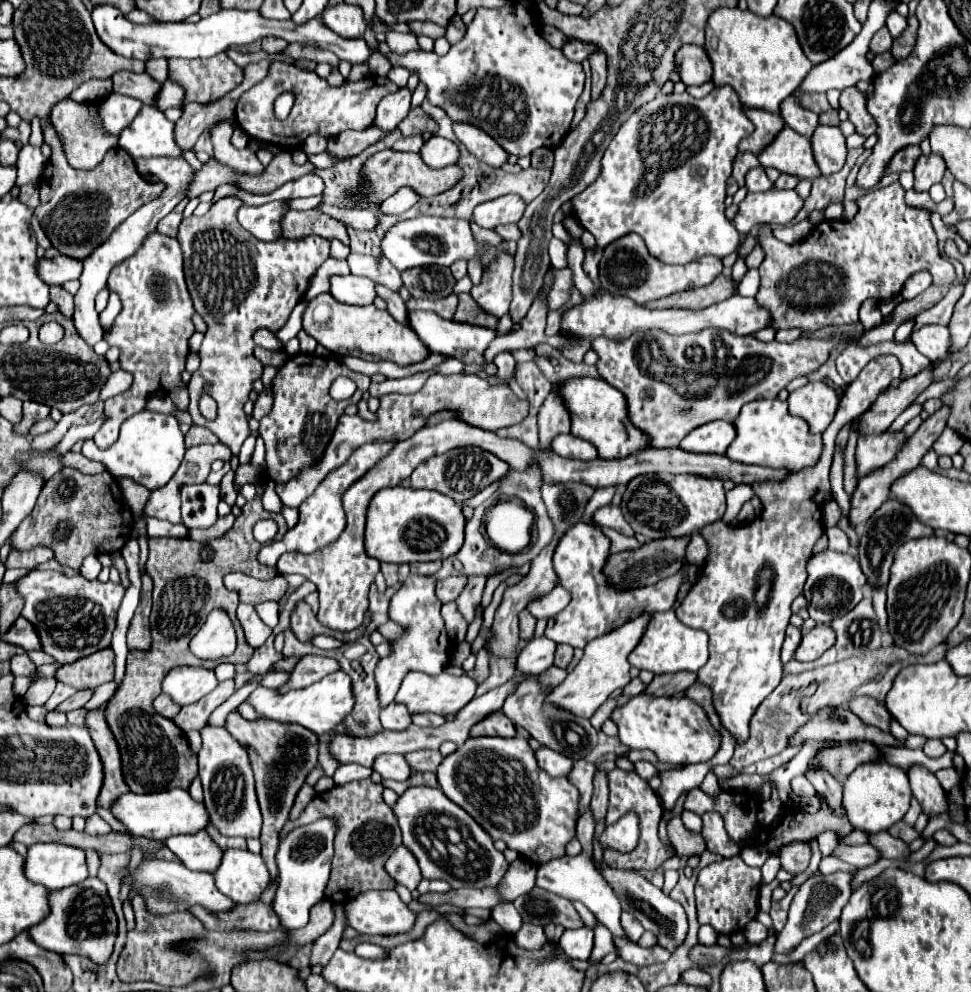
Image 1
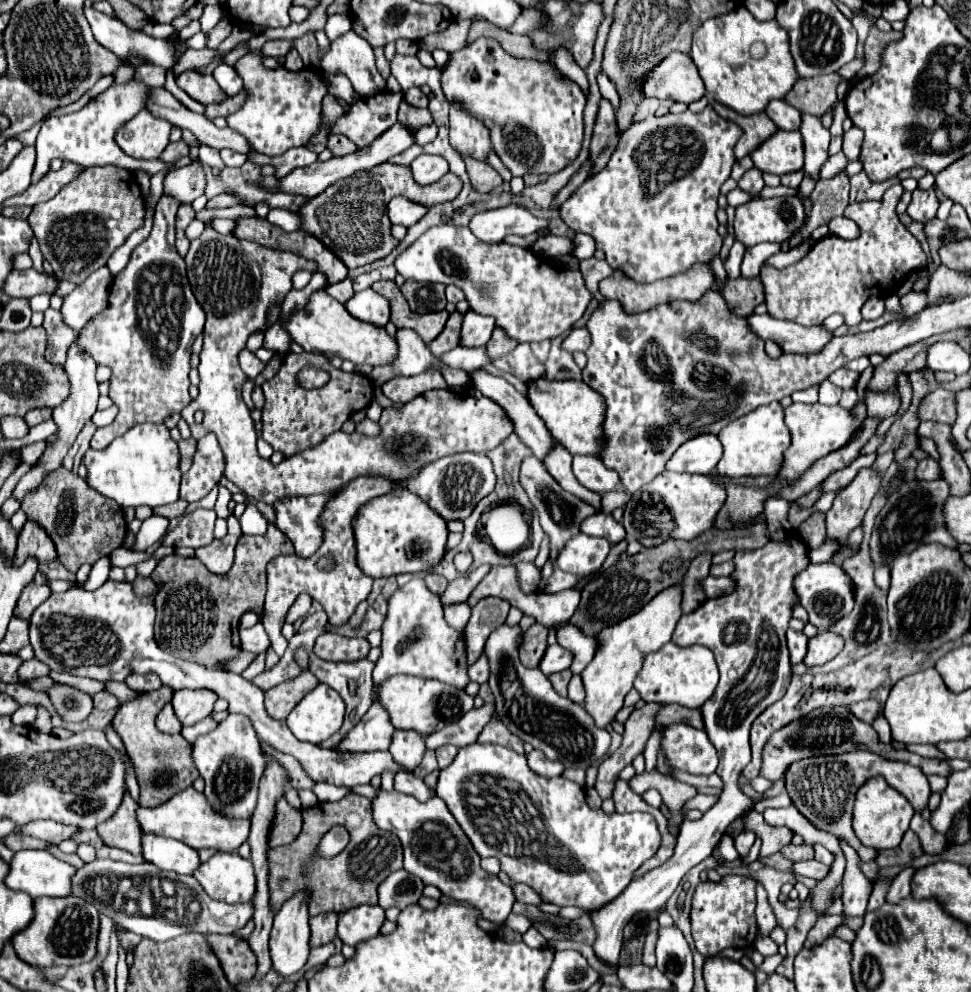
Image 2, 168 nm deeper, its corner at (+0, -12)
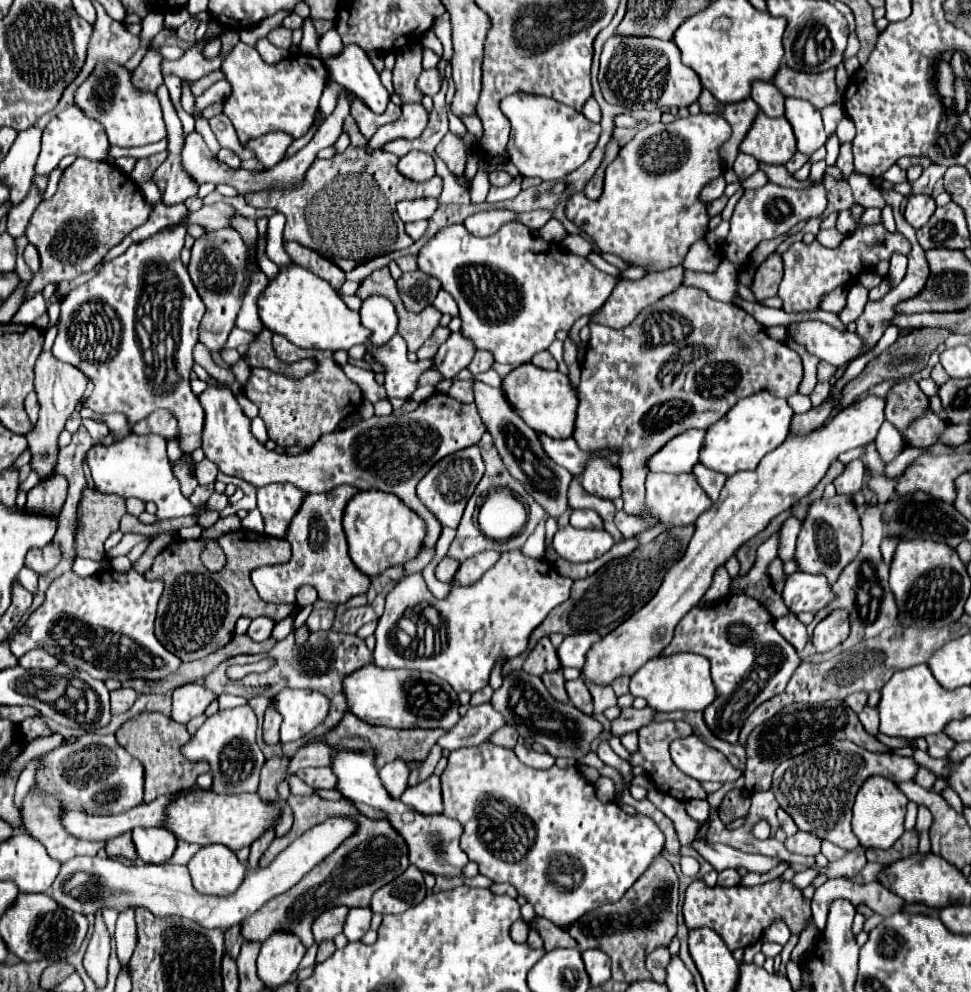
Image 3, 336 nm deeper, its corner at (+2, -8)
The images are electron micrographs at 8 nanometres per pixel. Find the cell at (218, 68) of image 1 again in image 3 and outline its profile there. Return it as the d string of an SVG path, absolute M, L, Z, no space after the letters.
M216 70L216 72L210 72L210 74L206 74L204 78L200 78L200 80L196 80L194 84L192 84L192 94L194 96L200 96L200 94L204 94L214 82L218 82L218 80L222 80L224 78L224 74L220 72L220 70Z

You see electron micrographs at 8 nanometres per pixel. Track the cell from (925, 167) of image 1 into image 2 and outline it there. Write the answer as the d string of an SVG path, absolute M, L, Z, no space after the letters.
M930 188L930 190L914 190L912 192L912 202L910 202L906 214L914 222L926 224L928 220L932 220L936 216L936 210L938 210L938 198L934 194L934 188Z

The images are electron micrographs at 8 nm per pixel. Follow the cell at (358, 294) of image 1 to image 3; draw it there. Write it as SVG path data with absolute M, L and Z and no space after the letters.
M370 296L362 300L360 316L362 316L364 328L372 330L370 342L374 346L386 344L396 334L396 326L398 326L396 310L394 310L394 304L384 296Z

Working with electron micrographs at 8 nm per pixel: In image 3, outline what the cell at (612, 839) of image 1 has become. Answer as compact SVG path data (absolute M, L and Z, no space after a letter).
M492 742L480 744L478 748L458 748L458 750L450 752L448 766L442 772L442 800L444 800L444 814L458 820L464 826L460 846L468 854L468 858L480 866L480 874L484 874L492 882L512 884L518 890L518 894L524 896L534 906L536 916L544 916L560 928L570 926L572 922L576 922L582 914L590 912L592 908L598 908L606 902L618 902L626 894L626 890L642 876L642 872L654 862L654 858L664 850L664 836L662 836L662 830L654 824L654 820L648 820L648 816L642 816L640 812L630 816L630 814L622 812L622 808L618 808L614 802L602 804L596 798L594 786L590 782L586 782L574 766L564 768L564 770L558 766L552 766L548 770L532 770L532 768L524 766L512 750L498 748Z

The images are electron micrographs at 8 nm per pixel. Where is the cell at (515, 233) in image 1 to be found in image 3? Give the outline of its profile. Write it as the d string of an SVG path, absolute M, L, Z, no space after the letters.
M568 234L568 236L562 240L562 246L564 246L566 250L578 254L578 256L588 256L588 254L594 250L594 246L592 246L586 238L574 236L574 234Z

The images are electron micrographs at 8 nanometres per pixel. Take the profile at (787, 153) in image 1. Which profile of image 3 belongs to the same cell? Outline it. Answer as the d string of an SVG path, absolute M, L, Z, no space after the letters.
M760 112L740 150L764 164L786 164L796 152L790 122L786 118L768 118Z

